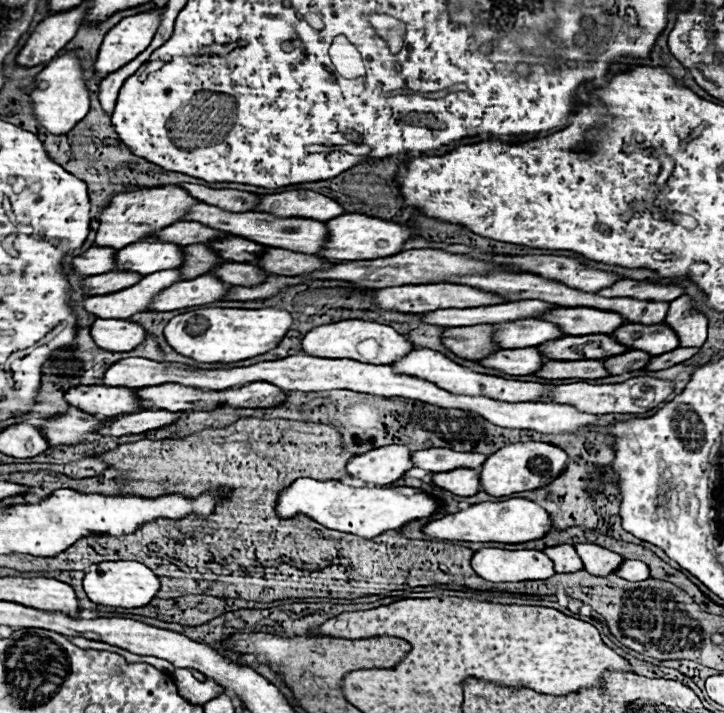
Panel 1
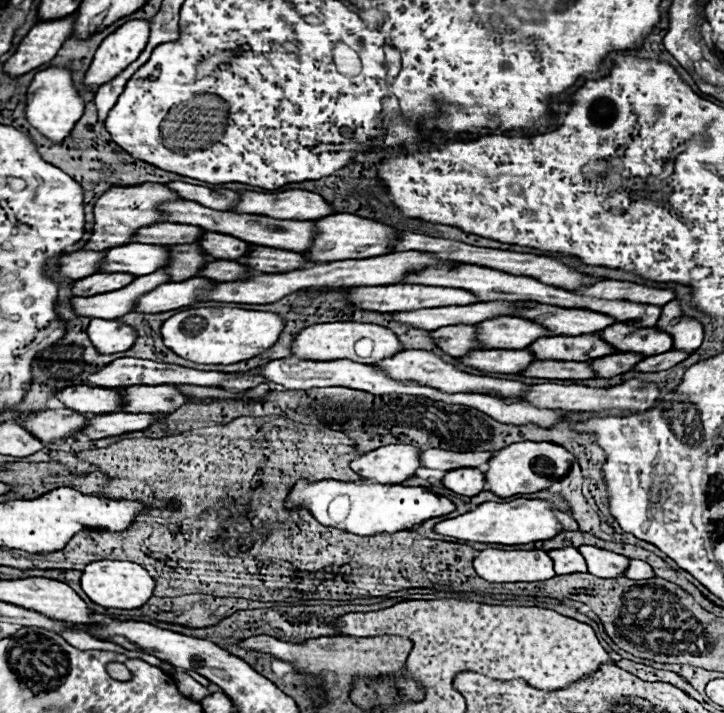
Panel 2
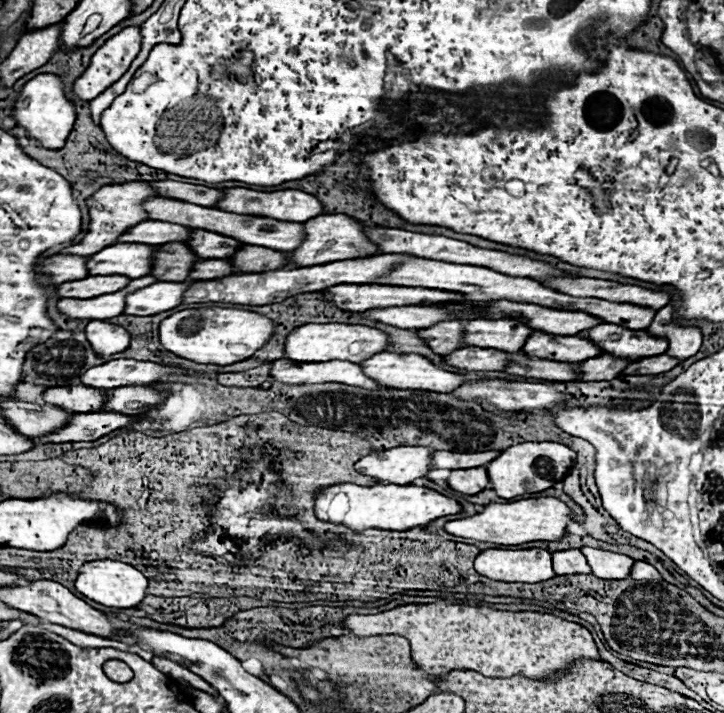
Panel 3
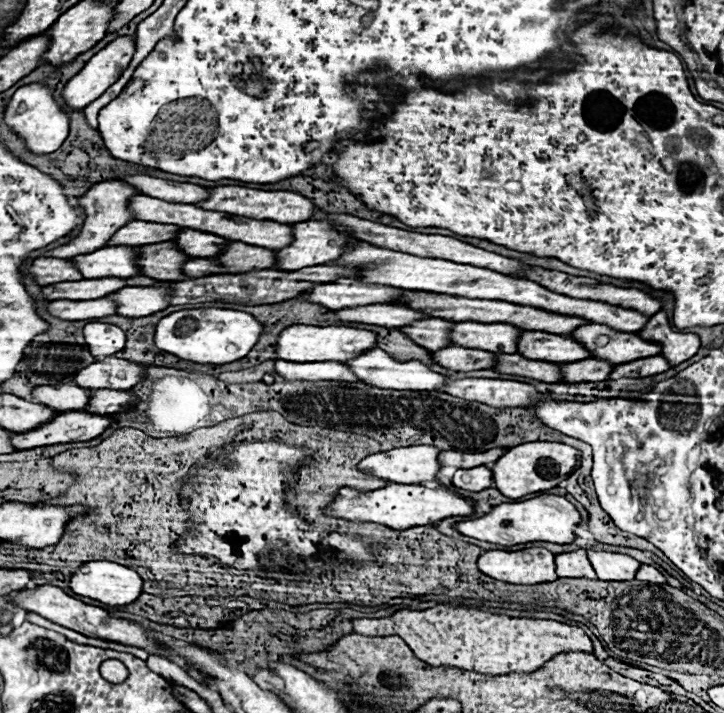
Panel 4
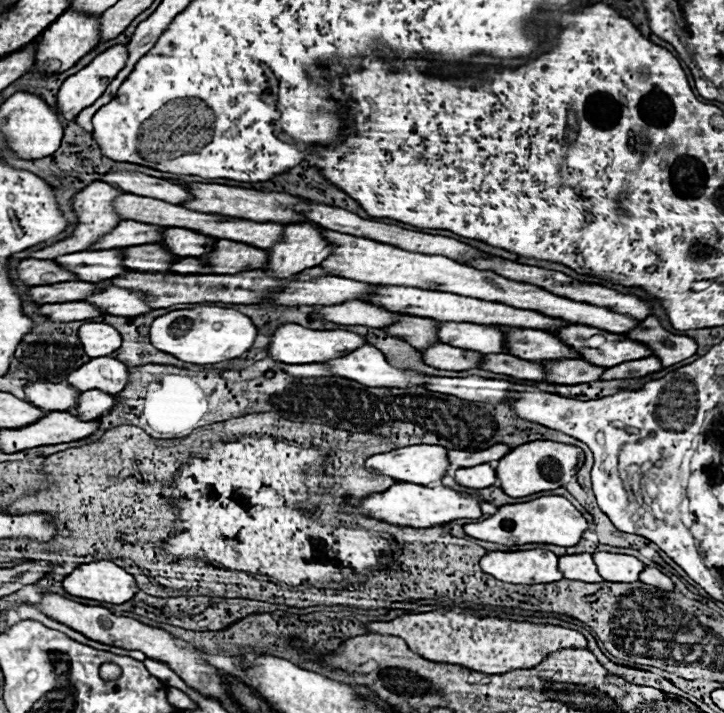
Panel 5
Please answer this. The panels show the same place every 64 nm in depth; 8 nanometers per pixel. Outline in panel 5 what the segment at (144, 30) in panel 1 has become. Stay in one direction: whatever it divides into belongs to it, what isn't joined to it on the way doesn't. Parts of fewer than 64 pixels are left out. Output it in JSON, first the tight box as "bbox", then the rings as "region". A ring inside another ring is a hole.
{"bbox":[56,44,128,120],"region":[[[116,44],[102,54],[98,54],[86,68],[64,80],[58,90],[56,112],[66,120],[72,120],[84,108],[94,104],[98,96],[108,88],[110,80],[126,66],[128,48],[126,44]]]}

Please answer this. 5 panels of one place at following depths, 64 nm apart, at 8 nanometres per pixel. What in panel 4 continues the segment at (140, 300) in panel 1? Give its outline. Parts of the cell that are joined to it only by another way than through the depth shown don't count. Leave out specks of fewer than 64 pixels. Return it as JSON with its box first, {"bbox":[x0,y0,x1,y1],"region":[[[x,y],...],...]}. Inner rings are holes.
{"bbox":[48,296,118,320],"region":[[[108,296],[96,300],[56,300],[48,306],[50,314],[62,320],[96,320],[104,316],[114,316],[114,308],[118,306]]]}

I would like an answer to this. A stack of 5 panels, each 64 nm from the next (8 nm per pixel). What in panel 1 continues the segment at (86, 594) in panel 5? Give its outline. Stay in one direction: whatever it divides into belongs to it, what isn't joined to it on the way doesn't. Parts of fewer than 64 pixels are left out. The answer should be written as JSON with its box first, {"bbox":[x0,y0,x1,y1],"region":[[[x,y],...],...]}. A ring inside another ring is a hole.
{"bbox":[84,560,160,608],"region":[[[134,560],[100,562],[90,566],[90,572],[84,576],[84,590],[88,598],[96,604],[114,606],[114,608],[142,608],[158,594],[160,578],[150,568]]]}

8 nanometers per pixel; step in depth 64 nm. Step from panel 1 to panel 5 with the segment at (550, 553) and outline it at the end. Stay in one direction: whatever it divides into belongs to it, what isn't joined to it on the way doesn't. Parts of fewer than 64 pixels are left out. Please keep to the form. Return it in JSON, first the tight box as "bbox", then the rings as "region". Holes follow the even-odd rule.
{"bbox":[558,554,602,582],"region":[[[566,554],[558,558],[558,570],[568,580],[580,580],[580,582],[602,582],[600,574],[596,572],[596,566],[592,562],[592,556],[582,554]]]}

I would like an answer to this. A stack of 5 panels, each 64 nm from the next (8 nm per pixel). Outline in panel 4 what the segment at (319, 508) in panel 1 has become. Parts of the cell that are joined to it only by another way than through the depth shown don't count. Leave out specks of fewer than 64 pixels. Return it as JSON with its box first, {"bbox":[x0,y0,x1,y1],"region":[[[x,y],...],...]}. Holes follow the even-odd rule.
{"bbox":[322,484,472,530],"region":[[[388,484],[384,488],[370,492],[358,492],[356,488],[344,486],[338,490],[334,502],[328,504],[322,512],[326,516],[344,518],[350,522],[372,522],[394,530],[408,530],[414,526],[432,526],[450,516],[468,516],[472,514],[472,508],[466,500],[454,496],[448,490],[440,490],[440,488],[432,490],[418,484]]]}

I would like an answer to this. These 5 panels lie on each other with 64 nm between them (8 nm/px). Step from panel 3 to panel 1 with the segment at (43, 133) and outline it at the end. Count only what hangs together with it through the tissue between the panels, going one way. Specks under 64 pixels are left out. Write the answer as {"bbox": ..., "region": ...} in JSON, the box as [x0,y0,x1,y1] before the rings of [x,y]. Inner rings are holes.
{"bbox":[32,50,90,134],"region":[[[74,50],[50,60],[50,64],[36,76],[36,88],[32,92],[32,102],[34,102],[36,118],[52,134],[68,132],[70,128],[74,128],[78,120],[86,116],[86,112],[90,110],[90,90],[84,80],[82,62]]]}

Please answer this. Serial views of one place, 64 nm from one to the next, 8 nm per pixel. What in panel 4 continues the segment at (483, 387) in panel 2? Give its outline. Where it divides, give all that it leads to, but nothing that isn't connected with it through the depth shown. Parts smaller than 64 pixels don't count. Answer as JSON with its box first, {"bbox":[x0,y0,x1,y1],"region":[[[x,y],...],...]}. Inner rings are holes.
{"bbox":[346,348,450,390],"region":[[[372,348],[370,352],[364,352],[362,356],[346,364],[354,370],[354,374],[362,382],[388,390],[412,390],[412,388],[440,390],[442,384],[450,380],[444,374],[432,372],[430,366],[422,364],[420,360],[398,362],[380,348]]]}

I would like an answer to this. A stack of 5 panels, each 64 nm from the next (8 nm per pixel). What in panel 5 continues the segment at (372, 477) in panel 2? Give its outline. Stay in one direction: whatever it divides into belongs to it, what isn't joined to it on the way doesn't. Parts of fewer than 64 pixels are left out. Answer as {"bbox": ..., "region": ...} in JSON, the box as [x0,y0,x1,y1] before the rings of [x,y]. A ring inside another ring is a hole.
{"bbox":[364,444,448,486],"region":[[[418,444],[390,450],[386,454],[374,454],[364,466],[370,472],[376,470],[382,476],[394,478],[396,482],[414,482],[426,486],[446,476],[446,454],[448,450],[442,446]]]}

